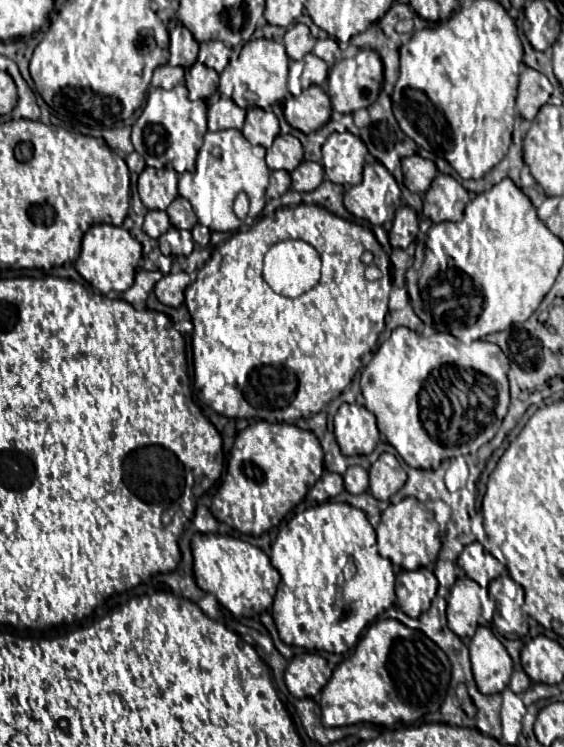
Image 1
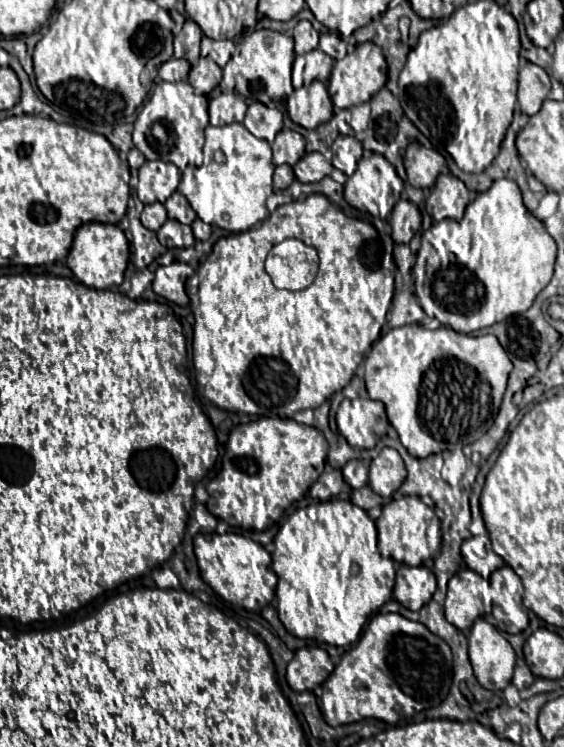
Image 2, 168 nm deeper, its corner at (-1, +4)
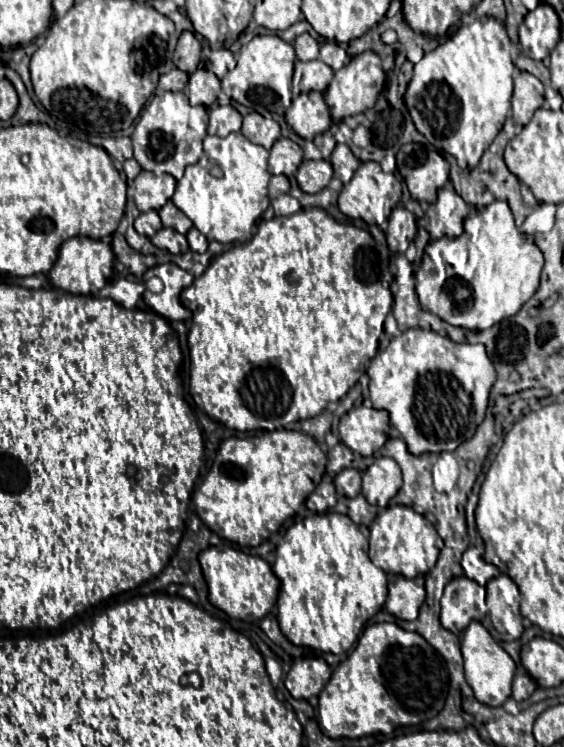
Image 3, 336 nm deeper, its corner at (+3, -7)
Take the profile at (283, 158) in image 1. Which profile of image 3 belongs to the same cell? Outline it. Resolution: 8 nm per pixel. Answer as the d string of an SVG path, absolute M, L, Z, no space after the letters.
M280 138L270 150L270 160L268 160L268 172L270 174L284 174L284 176L294 176L298 166L302 162L302 148L292 142L290 138Z

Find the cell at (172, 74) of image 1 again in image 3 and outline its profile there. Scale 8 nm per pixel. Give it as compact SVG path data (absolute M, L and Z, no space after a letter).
M174 68L172 72L160 76L160 84L158 86L162 90L184 90L186 84L188 84L188 74L178 70L178 68Z

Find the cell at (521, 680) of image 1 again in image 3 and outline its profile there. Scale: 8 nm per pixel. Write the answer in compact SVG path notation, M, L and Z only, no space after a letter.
M516 674L514 678L514 686L512 686L512 698L516 702L522 702L526 698L530 698L530 694L536 690L536 682L528 676L528 674Z

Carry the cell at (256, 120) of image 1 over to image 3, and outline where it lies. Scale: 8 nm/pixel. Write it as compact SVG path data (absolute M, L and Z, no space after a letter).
M252 112L252 114L244 116L242 134L248 140L252 140L254 144L260 144L266 150L270 150L272 144L280 138L280 124L276 120L268 120L268 118L260 116L258 112Z

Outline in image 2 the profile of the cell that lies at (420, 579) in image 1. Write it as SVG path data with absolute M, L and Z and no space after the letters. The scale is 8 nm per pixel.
M402 565L396 571L394 597L410 611L418 611L432 599L436 591L436 577L428 567L410 567Z

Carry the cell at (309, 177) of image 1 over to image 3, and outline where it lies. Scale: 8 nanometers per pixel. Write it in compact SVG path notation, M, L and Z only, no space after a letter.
M304 160L298 168L296 180L304 192L316 194L330 184L332 164L328 160Z

